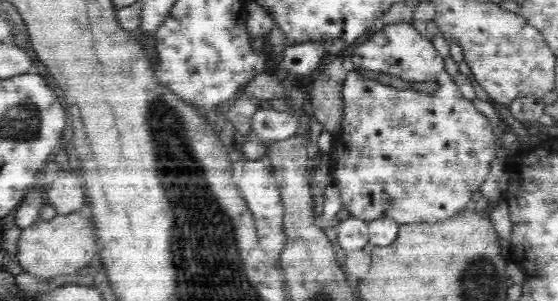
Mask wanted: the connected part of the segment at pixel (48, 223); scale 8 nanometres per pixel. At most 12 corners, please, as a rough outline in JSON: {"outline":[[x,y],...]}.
{"outline":[[78,212],[22,229],[23,273],[50,281],[86,268],[99,245]]}

